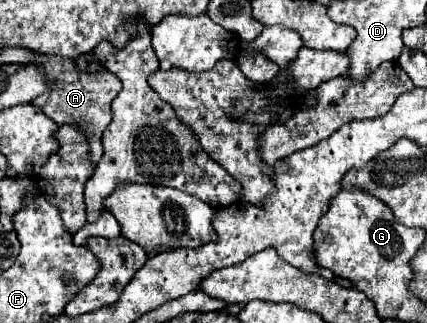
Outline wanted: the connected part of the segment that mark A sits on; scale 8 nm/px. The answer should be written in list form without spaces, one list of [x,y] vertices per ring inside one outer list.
[[[51,56],[49,58],[49,82],[53,82],[53,90],[49,94],[43,94],[33,100],[33,106],[41,108],[45,116],[55,120],[57,124],[63,122],[83,122],[85,124],[85,134],[91,146],[91,166],[95,168],[103,148],[101,148],[101,134],[111,122],[111,102],[115,96],[121,92],[121,80],[113,76],[111,72],[101,72],[101,74],[85,74],[79,72],[73,66],[73,60],[61,58],[61,56]]]

